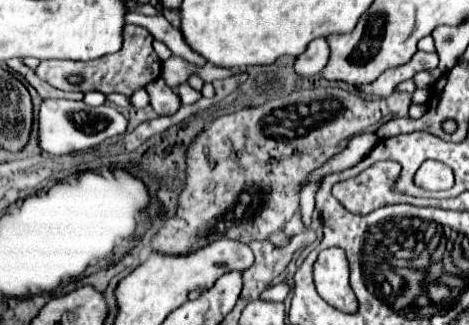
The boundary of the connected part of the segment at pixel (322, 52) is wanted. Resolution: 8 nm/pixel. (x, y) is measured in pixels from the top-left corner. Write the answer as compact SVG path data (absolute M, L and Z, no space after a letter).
M315 39L305 53L301 53L295 61L295 69L299 75L317 75L323 71L323 67L327 65L329 59L329 47L327 47L327 39Z

